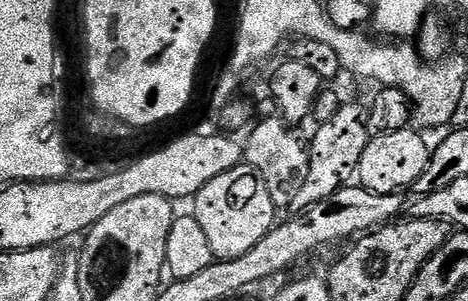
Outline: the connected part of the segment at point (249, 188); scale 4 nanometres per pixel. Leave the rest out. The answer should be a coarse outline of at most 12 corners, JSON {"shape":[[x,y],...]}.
{"shape":[[243,165],[194,195],[216,260],[249,253],[277,222]]}

